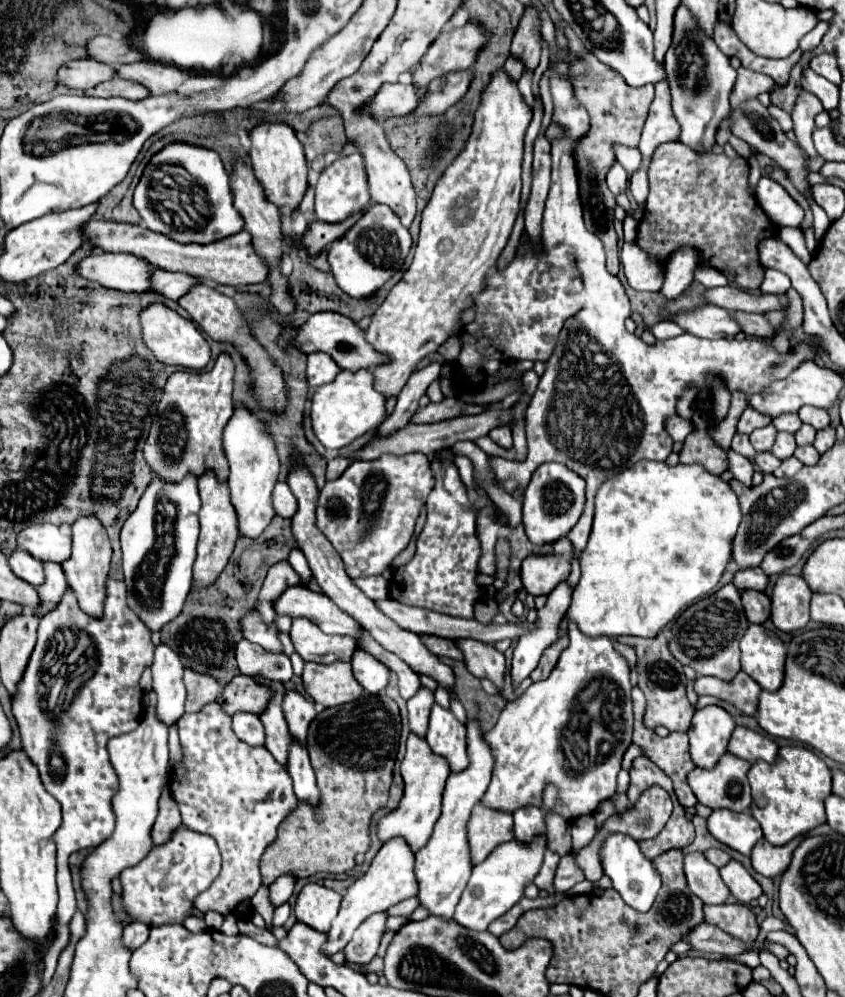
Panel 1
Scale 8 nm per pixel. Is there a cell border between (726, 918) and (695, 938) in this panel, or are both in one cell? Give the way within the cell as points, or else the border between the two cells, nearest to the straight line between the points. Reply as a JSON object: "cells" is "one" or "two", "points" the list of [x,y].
{"cells":"two","points":[[703,921],[718,926],[726,934],[746,944],[755,943]]}

